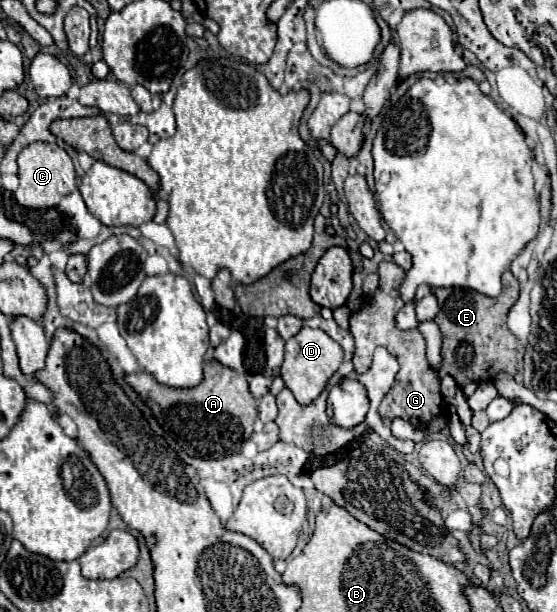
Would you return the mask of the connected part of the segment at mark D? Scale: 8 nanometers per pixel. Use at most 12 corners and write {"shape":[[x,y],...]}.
{"shape":[[322,329],[286,341],[280,375],[300,405],[324,391],[344,351]]}

